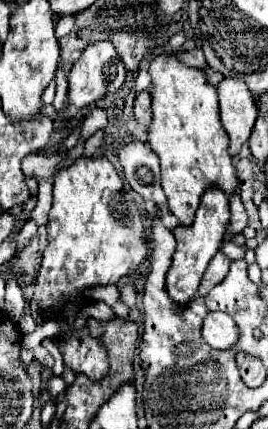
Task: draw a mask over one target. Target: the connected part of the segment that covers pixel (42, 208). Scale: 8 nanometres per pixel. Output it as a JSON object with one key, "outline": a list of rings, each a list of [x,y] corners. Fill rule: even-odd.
{"outline":[[[49,178],[49,180],[45,180],[45,182],[39,184],[39,202],[37,202],[35,210],[31,210],[31,214],[29,214],[29,218],[27,218],[27,220],[33,220],[37,226],[47,224],[47,220],[49,220],[51,184],[53,184],[53,178]]]}

